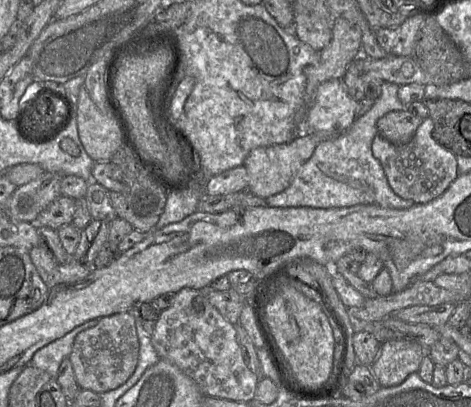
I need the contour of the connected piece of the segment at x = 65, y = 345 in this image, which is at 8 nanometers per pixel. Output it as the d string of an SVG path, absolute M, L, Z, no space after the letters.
M92 319L74 328L63 337L49 343L39 349L32 357L30 364L47 372L52 379L58 373L61 362L67 358L72 351L76 336L86 329L94 327L100 319Z

